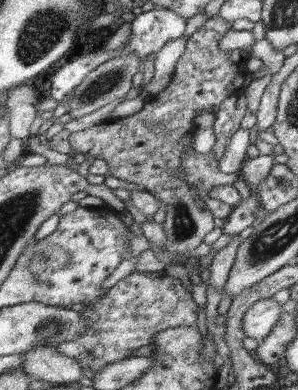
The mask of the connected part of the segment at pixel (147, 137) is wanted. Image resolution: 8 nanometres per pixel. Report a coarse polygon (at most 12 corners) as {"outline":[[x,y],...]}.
{"outline":[[209,18],[140,112],[70,133],[166,208],[163,258],[215,229],[176,177],[195,117],[228,100],[239,69]]}

